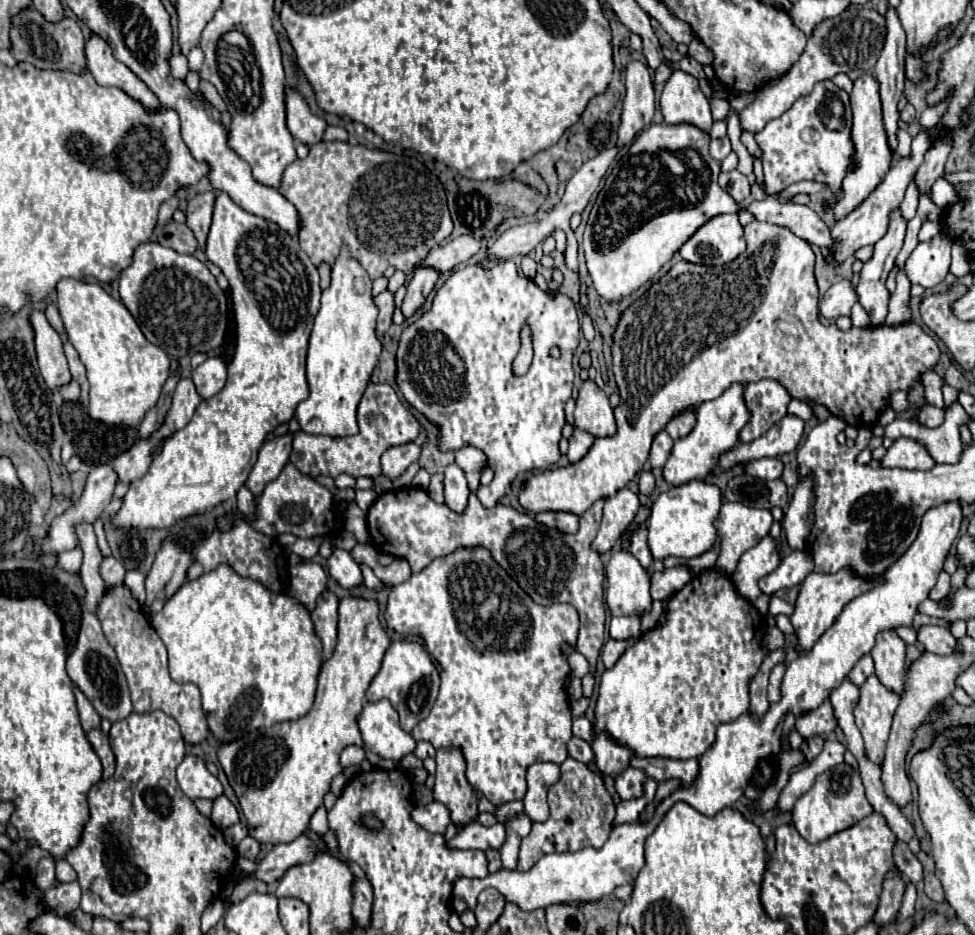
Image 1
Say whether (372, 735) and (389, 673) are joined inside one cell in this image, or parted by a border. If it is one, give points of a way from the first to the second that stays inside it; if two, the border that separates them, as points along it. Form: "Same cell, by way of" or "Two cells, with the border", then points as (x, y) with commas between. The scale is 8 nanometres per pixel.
Two cells, with the border (366, 702), (376, 703), (381, 701), (381, 699), (388, 699), (399, 714), (401, 729), (410, 733)

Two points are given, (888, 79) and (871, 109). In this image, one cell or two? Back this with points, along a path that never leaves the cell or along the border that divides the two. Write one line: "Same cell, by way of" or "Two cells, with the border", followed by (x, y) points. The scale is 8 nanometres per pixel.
Two cells, with the border (873, 73), (877, 83), (879, 83), (882, 114), (888, 142), (892, 152), (896, 155)

